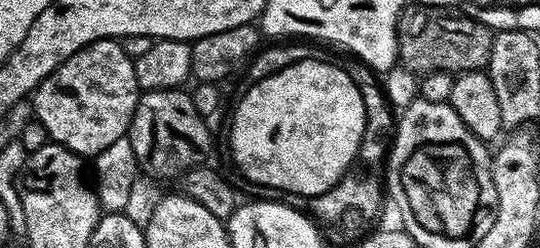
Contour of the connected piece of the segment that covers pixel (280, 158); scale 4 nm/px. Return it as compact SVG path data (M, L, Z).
M327 59L294 62L244 92L240 105L231 113L230 143L235 167L246 179L280 187L284 194L293 192L296 196L315 198L339 184L345 172L353 167L363 141L363 98L347 67L328 63Z

